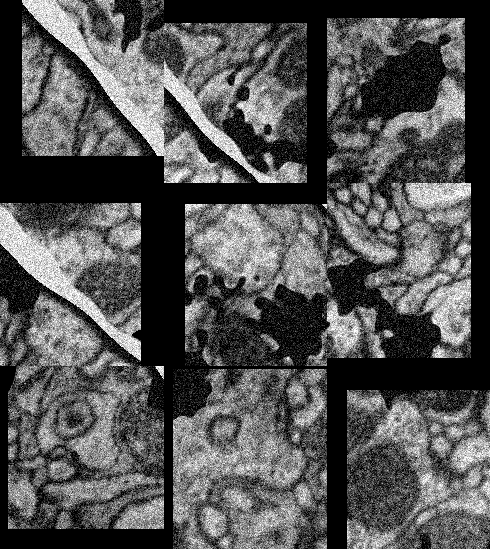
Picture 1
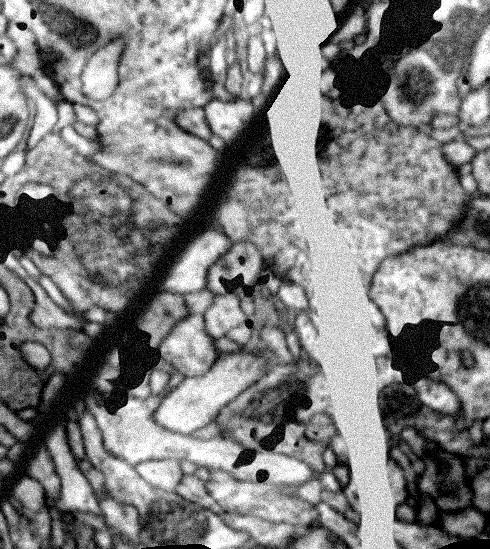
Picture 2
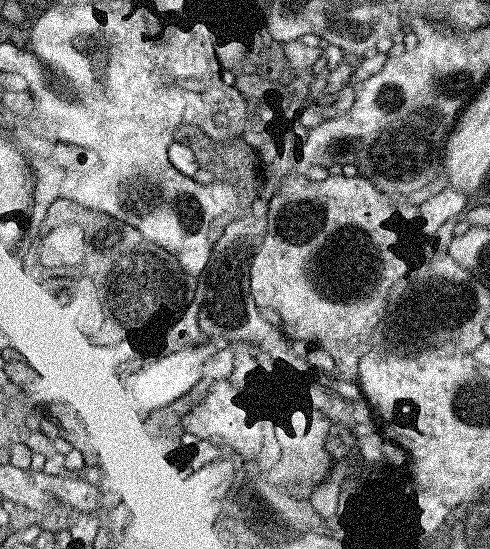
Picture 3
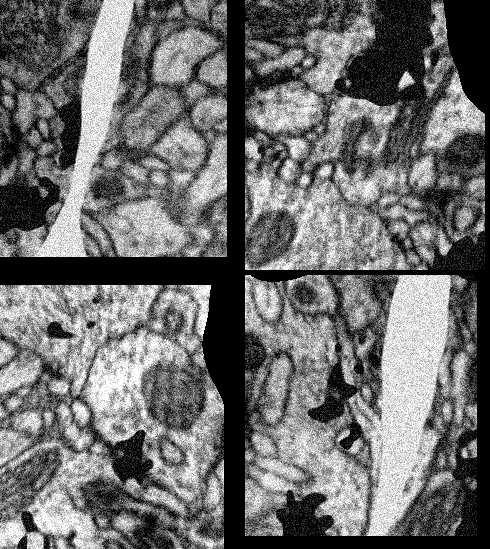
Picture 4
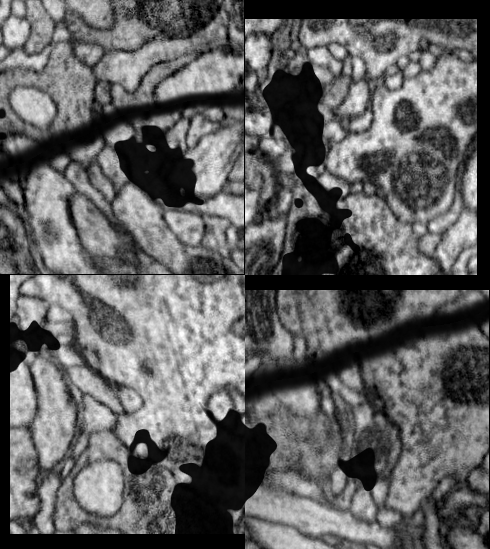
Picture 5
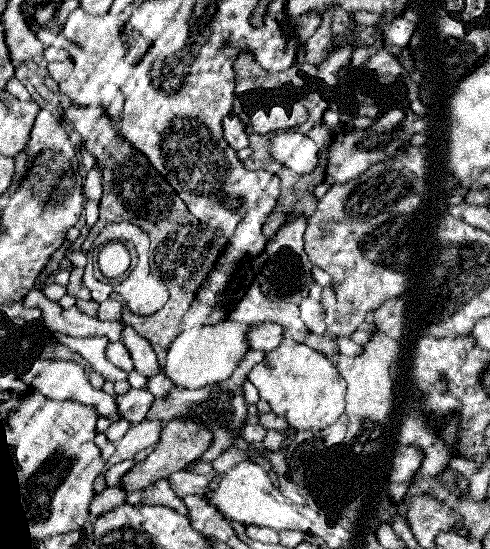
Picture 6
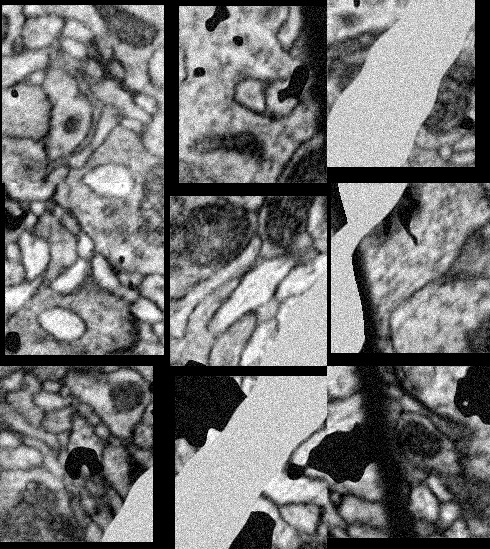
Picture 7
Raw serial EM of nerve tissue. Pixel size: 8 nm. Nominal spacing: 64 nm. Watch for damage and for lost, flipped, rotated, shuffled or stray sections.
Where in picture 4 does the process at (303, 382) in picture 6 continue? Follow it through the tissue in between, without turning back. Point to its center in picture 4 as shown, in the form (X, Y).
(184, 147)

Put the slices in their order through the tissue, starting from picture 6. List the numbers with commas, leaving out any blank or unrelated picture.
6, 1, 3, 5, 7, 2, 4

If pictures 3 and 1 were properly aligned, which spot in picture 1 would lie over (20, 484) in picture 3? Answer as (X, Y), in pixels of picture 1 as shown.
(340, 229)

